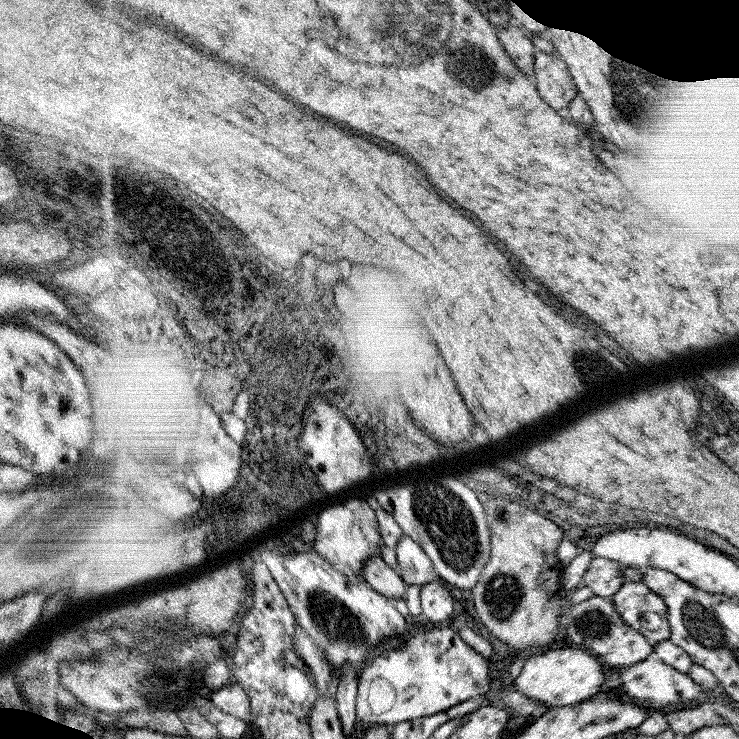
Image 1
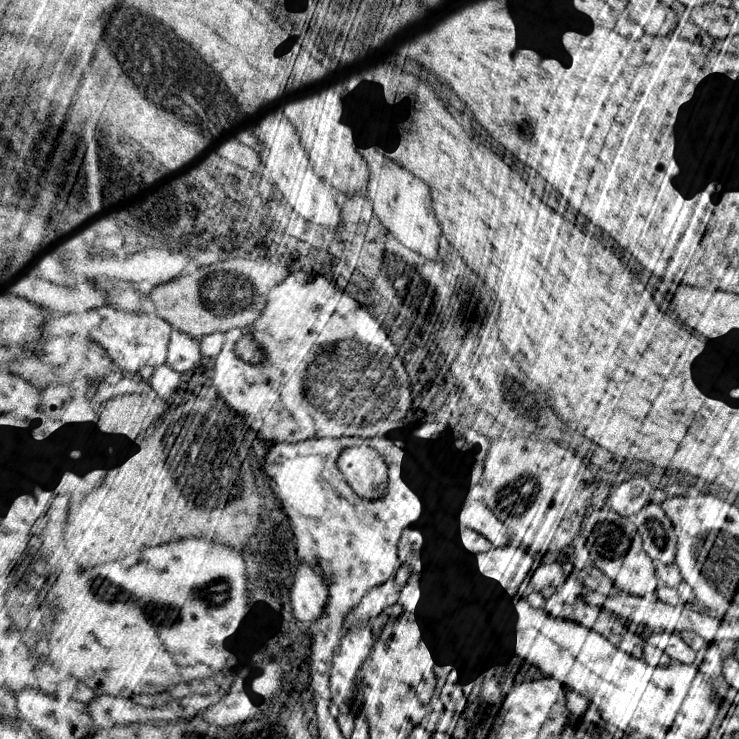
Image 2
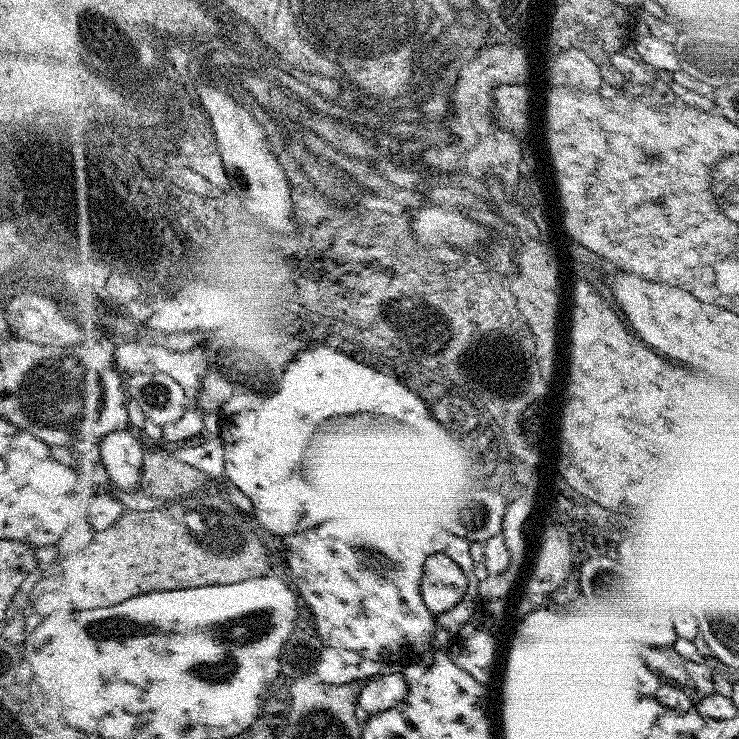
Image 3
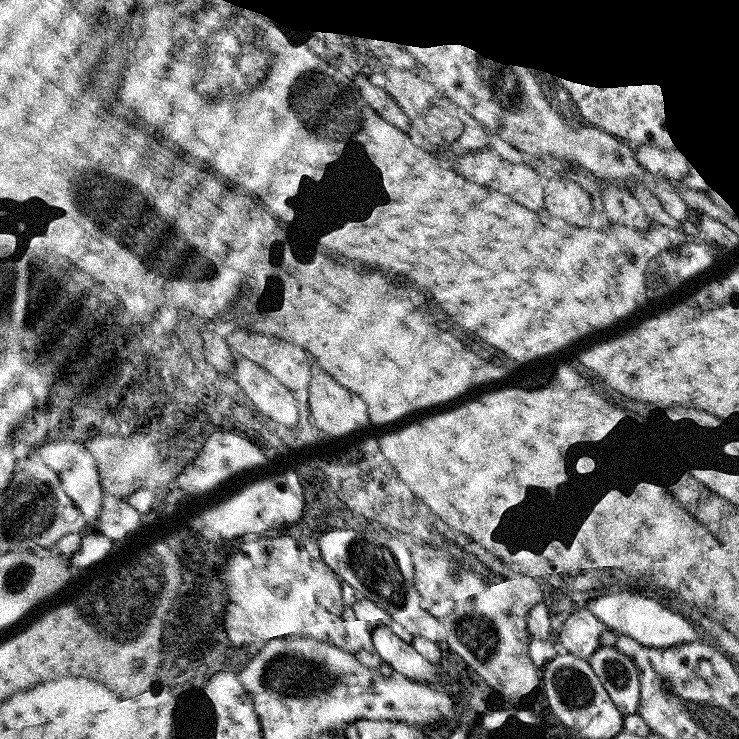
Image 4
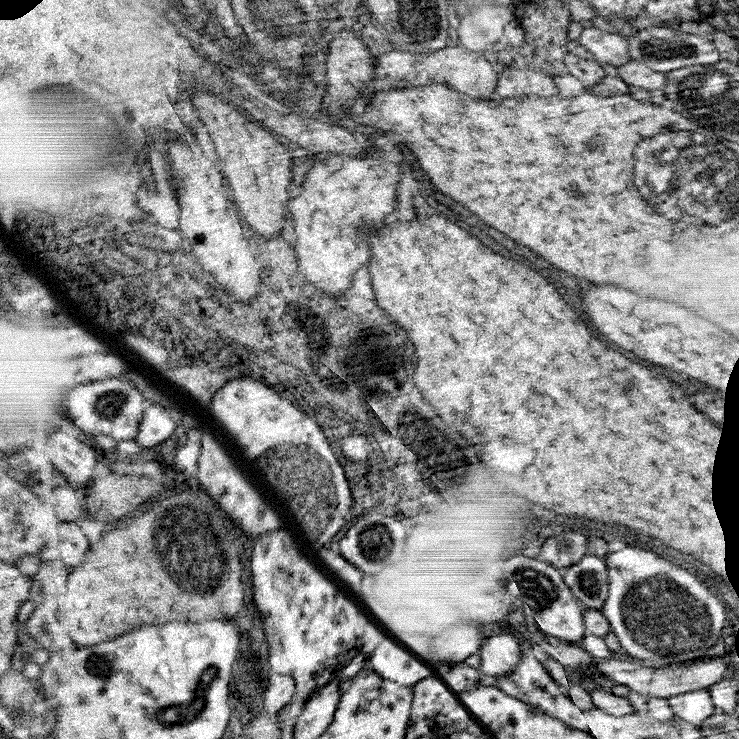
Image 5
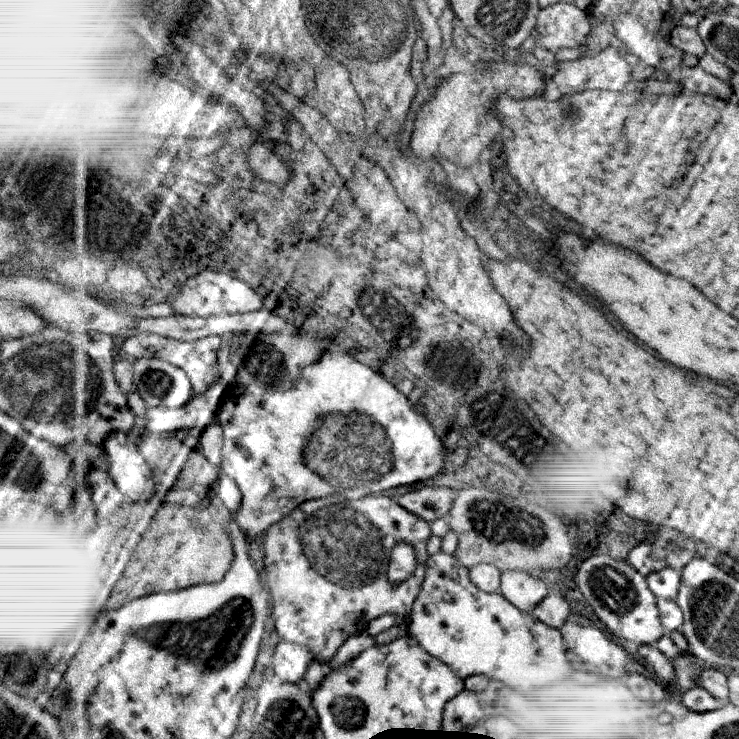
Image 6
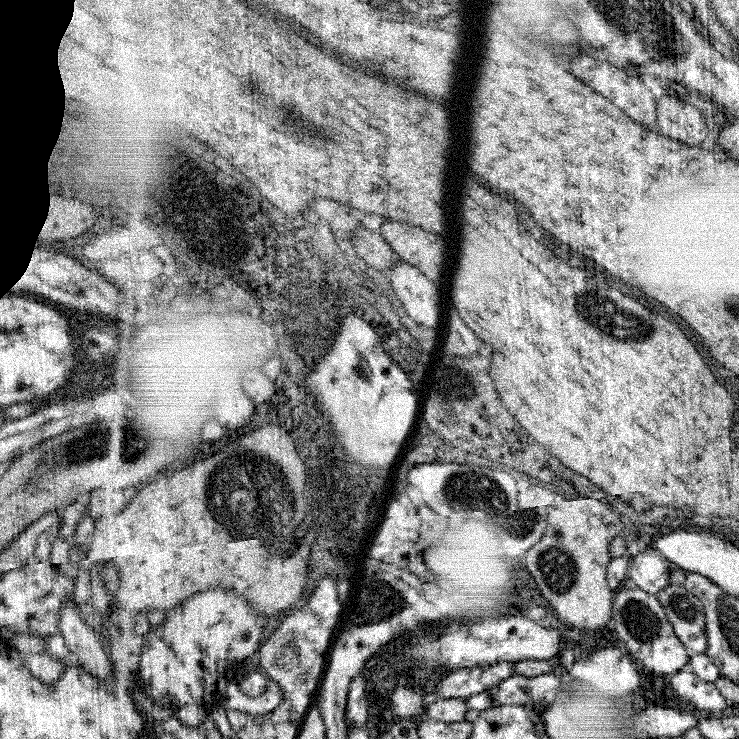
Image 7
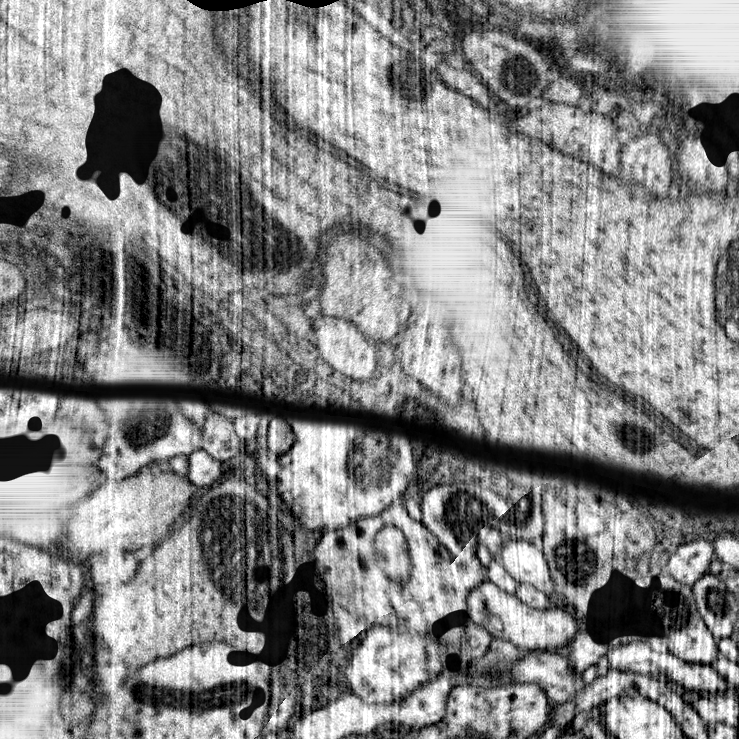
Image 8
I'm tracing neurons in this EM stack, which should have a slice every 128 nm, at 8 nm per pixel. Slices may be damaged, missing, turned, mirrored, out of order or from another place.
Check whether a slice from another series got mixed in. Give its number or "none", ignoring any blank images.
none

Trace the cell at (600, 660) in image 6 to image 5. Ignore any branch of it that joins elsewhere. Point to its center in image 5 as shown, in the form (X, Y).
(499, 655)

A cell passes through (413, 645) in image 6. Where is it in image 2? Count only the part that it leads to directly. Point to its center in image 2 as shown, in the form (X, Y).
(395, 688)

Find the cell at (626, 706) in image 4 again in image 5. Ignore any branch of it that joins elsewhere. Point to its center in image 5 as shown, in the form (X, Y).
(587, 578)

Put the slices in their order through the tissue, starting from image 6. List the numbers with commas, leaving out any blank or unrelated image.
6, 3, 5, 2, 8, 4, 7, 1

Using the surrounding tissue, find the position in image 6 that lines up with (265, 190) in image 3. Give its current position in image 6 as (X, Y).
(280, 184)

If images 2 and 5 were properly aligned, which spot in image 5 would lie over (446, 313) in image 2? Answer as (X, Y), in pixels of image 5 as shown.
(352, 370)

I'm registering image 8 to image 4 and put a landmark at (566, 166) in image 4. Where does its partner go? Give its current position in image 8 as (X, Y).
(659, 130)

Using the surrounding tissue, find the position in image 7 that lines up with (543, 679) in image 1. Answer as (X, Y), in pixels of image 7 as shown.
(595, 666)

